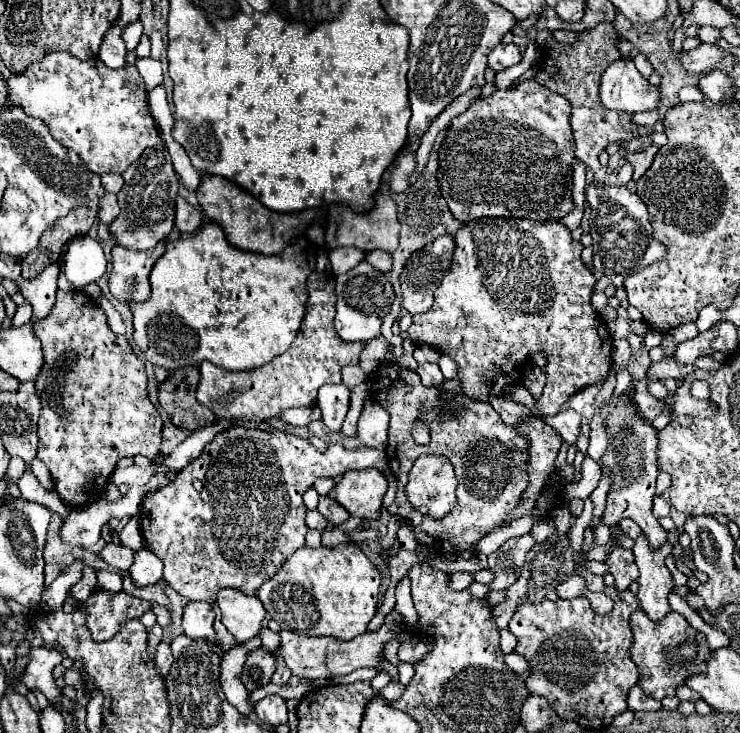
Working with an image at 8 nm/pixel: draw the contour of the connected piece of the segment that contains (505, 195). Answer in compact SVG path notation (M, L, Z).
M535 80L517 82L509 90L497 90L493 96L479 98L469 110L451 120L447 138L439 150L437 180L453 216L469 222L485 216L557 220L561 222L573 210L573 160L575 142L569 126L571 104L565 96L551 92Z

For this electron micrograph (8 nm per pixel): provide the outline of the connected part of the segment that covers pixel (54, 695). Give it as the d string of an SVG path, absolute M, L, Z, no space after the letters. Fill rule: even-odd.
M31 648L29 654L27 654L29 662L27 662L27 668L21 676L21 682L27 684L29 688L37 688L41 690L53 704L57 700L61 700L63 708L67 708L69 712L73 710L73 702L67 700L61 690L55 686L55 680L53 680L53 674L51 670L61 662L61 654L59 650L47 650L47 648Z

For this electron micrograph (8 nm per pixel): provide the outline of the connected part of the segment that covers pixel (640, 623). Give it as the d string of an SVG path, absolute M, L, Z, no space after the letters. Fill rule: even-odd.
M637 610L631 614L631 632L633 632L633 644L629 648L629 654L639 668L639 686L643 688L643 692L647 696L651 696L655 700L663 700L665 696L675 696L675 686L683 684L685 676L705 672L705 662L711 654L711 648L705 640L705 634L691 628L691 624L681 614L671 612L663 618L663 622L649 622L647 614L643 610ZM687 642L697 642L695 662L691 662L691 666L685 662L671 664L671 660L667 658L669 652Z

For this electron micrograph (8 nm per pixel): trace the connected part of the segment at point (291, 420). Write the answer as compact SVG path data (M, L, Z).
M313 406L313 408L291 408L291 410L285 410L279 418L291 426L307 426L313 420L319 420L321 412L317 410L317 406Z

